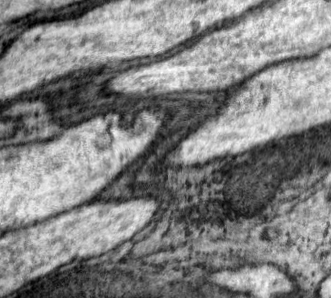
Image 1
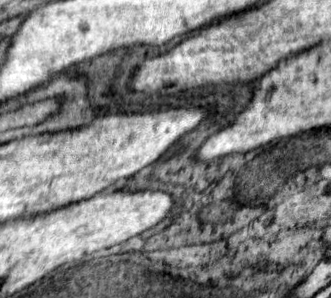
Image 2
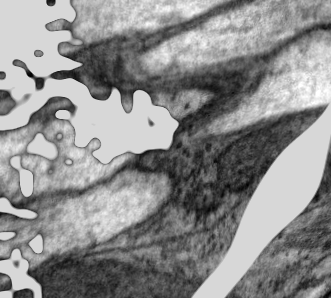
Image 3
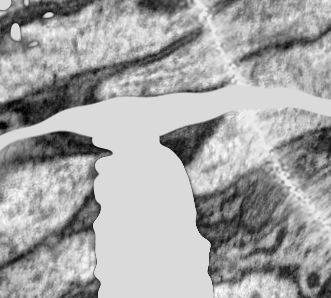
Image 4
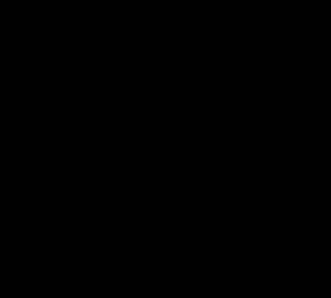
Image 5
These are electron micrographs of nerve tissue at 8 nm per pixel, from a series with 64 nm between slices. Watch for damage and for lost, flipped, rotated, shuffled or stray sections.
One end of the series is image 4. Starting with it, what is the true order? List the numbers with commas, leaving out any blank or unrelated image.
4, 1, 2, 3

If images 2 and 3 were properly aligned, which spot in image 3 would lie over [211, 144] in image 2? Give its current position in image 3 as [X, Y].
[189, 134]

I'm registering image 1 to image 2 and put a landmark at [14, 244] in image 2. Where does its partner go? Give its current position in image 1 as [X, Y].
[15, 244]

